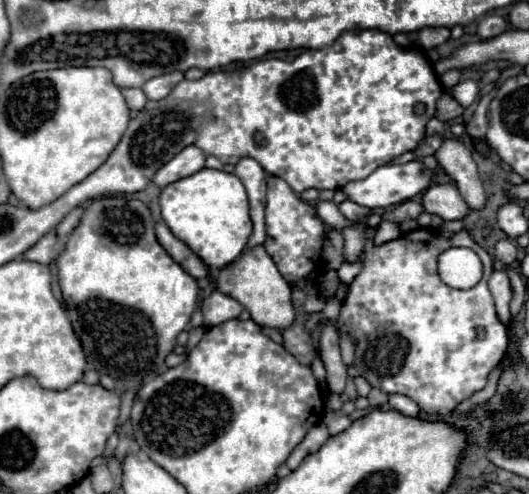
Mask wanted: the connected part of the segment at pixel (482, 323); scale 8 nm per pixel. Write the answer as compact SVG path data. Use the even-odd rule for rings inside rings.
M371 227L365 231L363 269L357 275L357 279L367 279L371 283L367 291L369 317L359 317L359 315L347 317L347 313L343 311L341 315L345 317L337 321L337 329L341 335L349 335L355 341L355 367L371 383L371 387L379 387L385 393L407 395L421 407L421 411L445 415L453 411L461 401L481 391L487 383L489 371L507 353L507 345L509 345L507 327L499 321L491 291L487 287L487 281L495 271L493 259L481 245L473 241L473 237L465 229L453 233L451 237L445 237L435 229L415 229L379 247L373 243L375 233L377 229ZM449 247L471 247L481 257L485 275L473 289L467 291L453 289L439 279L437 257ZM477 327L485 329L483 339L477 337Z

